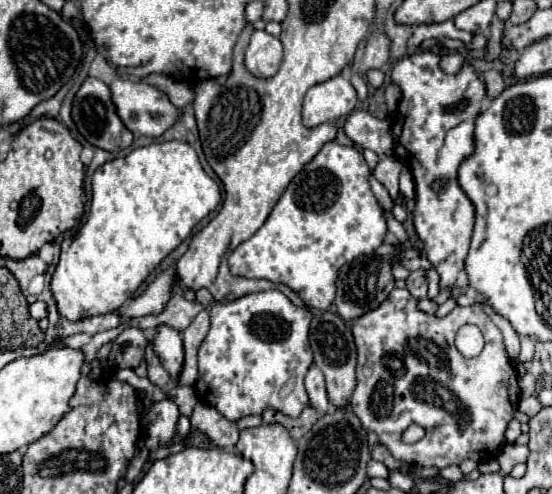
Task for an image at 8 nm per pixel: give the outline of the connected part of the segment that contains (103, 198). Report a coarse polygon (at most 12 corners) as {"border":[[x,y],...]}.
{"border":[[186,142],[92,176],[50,292],[80,320],[120,308],[220,204]]}

